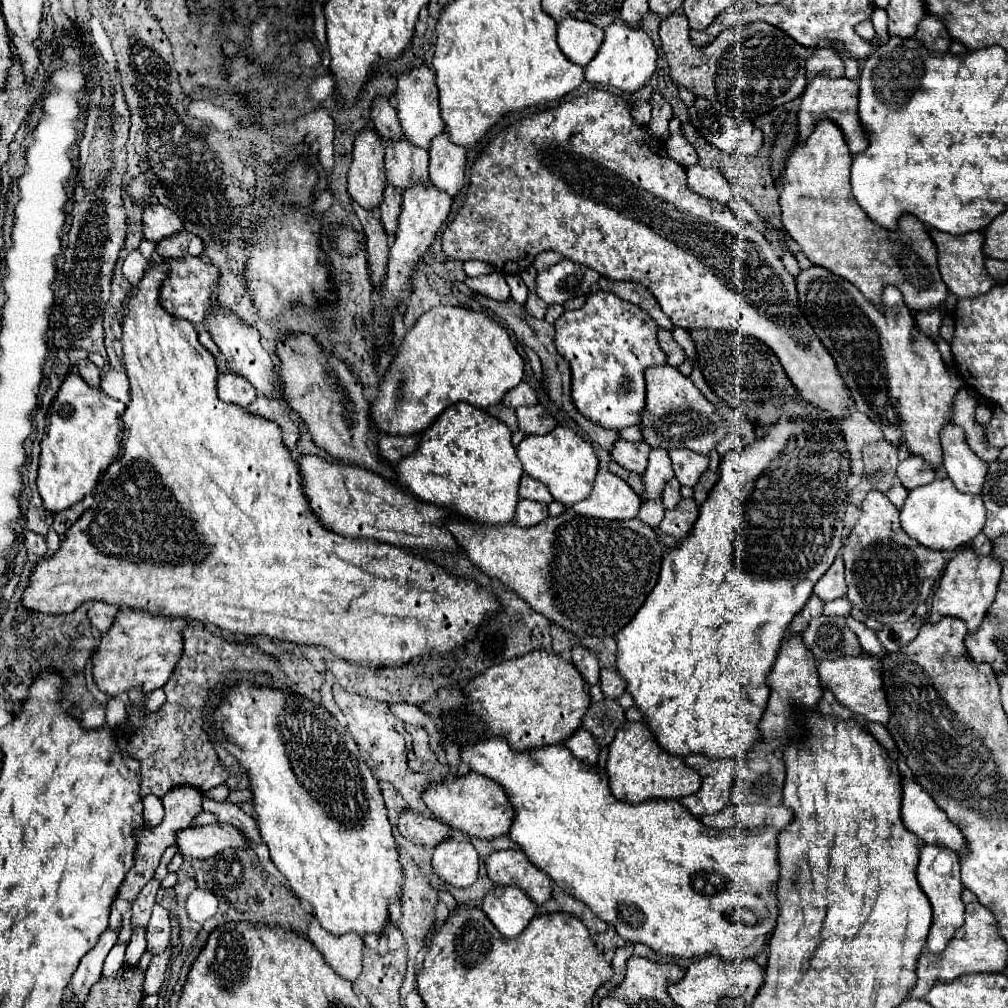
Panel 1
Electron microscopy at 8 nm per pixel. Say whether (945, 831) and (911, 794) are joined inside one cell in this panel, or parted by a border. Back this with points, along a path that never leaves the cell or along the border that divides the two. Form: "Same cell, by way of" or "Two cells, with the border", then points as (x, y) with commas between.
Same cell, by way of (907, 799)

